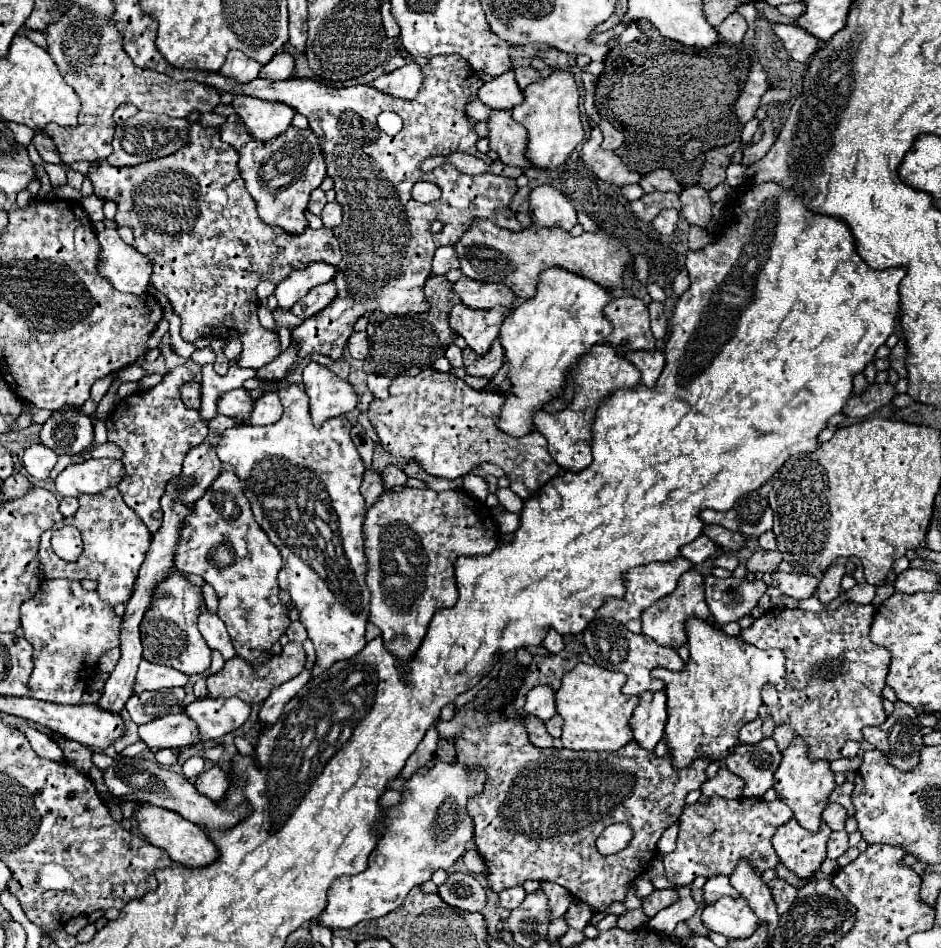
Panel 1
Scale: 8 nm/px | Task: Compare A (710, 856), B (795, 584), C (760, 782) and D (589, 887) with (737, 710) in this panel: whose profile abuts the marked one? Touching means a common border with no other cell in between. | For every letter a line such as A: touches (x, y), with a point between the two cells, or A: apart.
A: apart
B: apart
C: touches (732, 752)
D: touches (689, 765)

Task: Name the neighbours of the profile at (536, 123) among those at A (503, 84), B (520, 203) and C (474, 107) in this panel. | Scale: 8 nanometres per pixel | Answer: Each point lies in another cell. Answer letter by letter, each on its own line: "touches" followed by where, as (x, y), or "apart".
A: touches (521, 103)
B: apart
C: apart

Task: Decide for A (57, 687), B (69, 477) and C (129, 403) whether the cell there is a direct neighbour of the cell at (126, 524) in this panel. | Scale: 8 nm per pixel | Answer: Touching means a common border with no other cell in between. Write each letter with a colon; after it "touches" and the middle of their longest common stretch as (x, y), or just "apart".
A: touches (63, 578)
B: touches (97, 493)
C: touches (133, 511)

